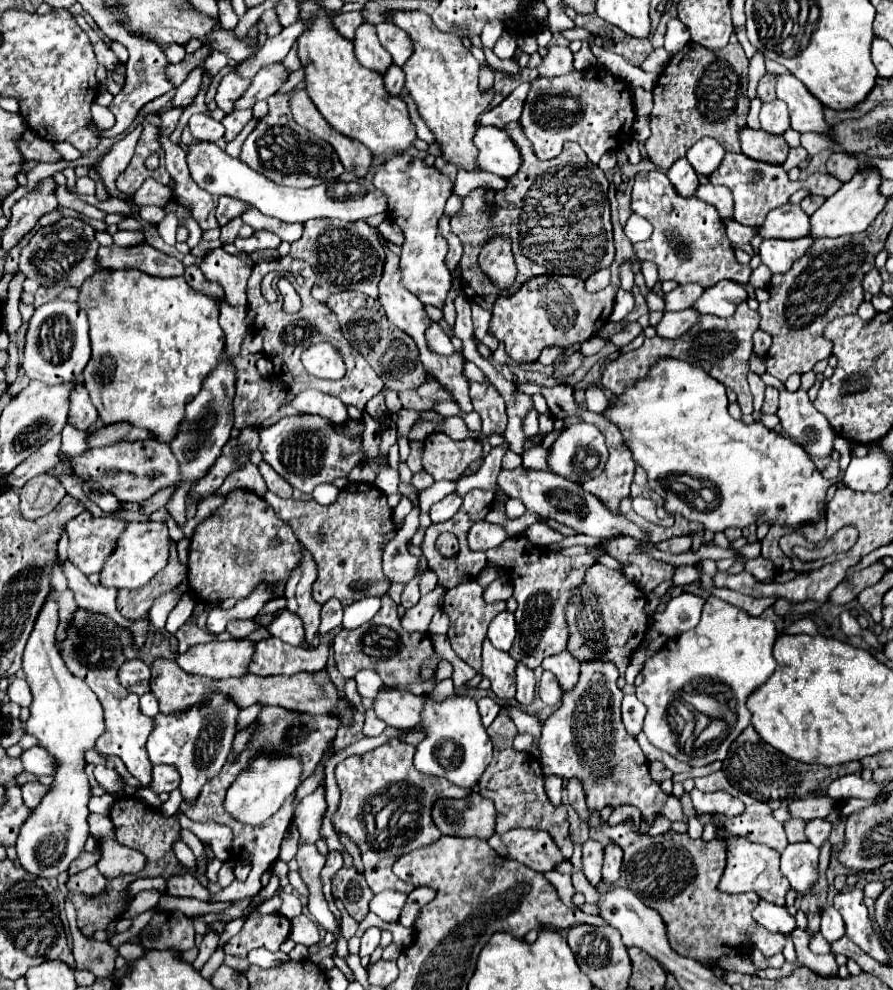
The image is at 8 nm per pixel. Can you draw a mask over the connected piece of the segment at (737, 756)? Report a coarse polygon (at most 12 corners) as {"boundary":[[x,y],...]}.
{"boundary":[[751,725],[723,761],[735,789],[771,805],[825,795],[857,761],[809,765]]}

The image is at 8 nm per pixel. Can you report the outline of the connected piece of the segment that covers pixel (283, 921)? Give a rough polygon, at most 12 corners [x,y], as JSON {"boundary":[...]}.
{"boundary":[[253,913],[223,947],[247,957],[255,947],[279,951],[291,921],[279,913]]}

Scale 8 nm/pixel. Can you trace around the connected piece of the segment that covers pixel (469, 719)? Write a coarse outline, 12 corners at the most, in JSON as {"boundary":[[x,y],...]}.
{"boundary":[[427,695],[413,765],[475,787],[493,743],[469,695]]}

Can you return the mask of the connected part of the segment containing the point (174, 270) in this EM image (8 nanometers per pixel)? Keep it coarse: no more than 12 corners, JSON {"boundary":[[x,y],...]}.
{"boundary":[[149,243],[101,247],[99,267],[183,275],[183,263]]}

